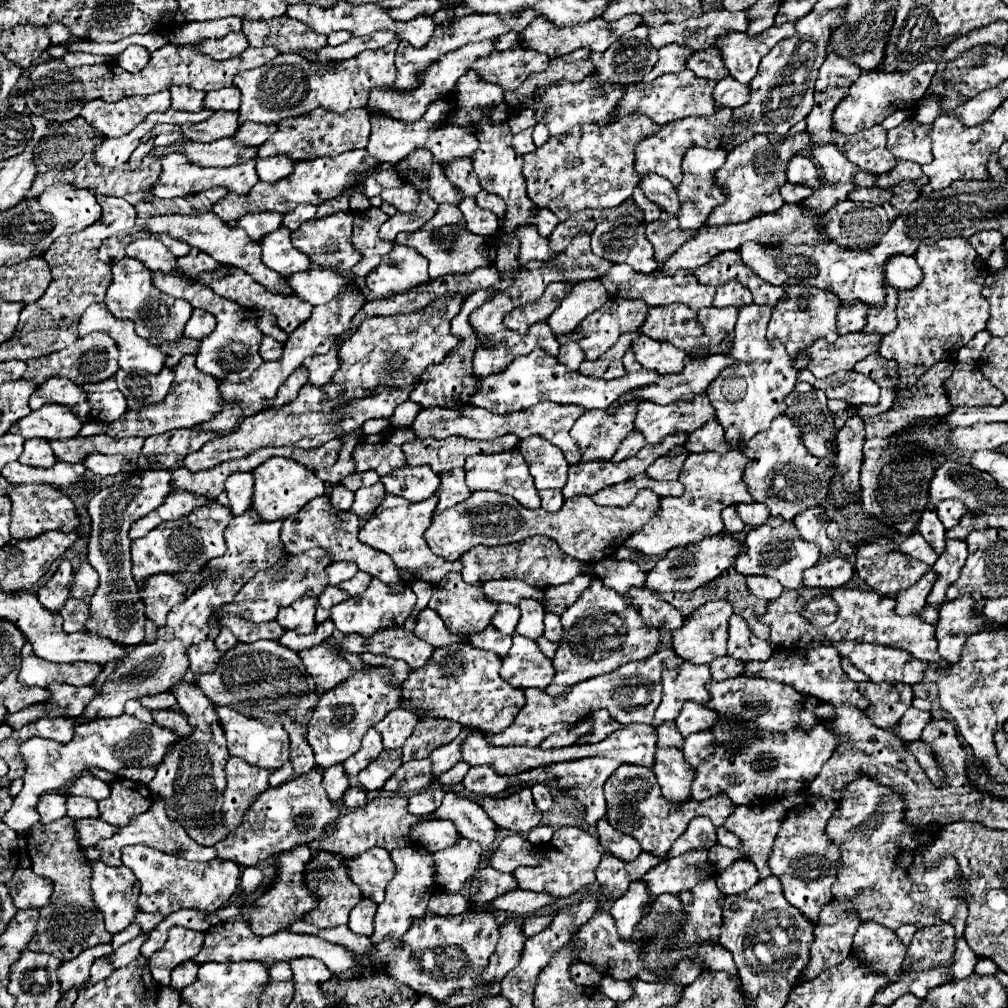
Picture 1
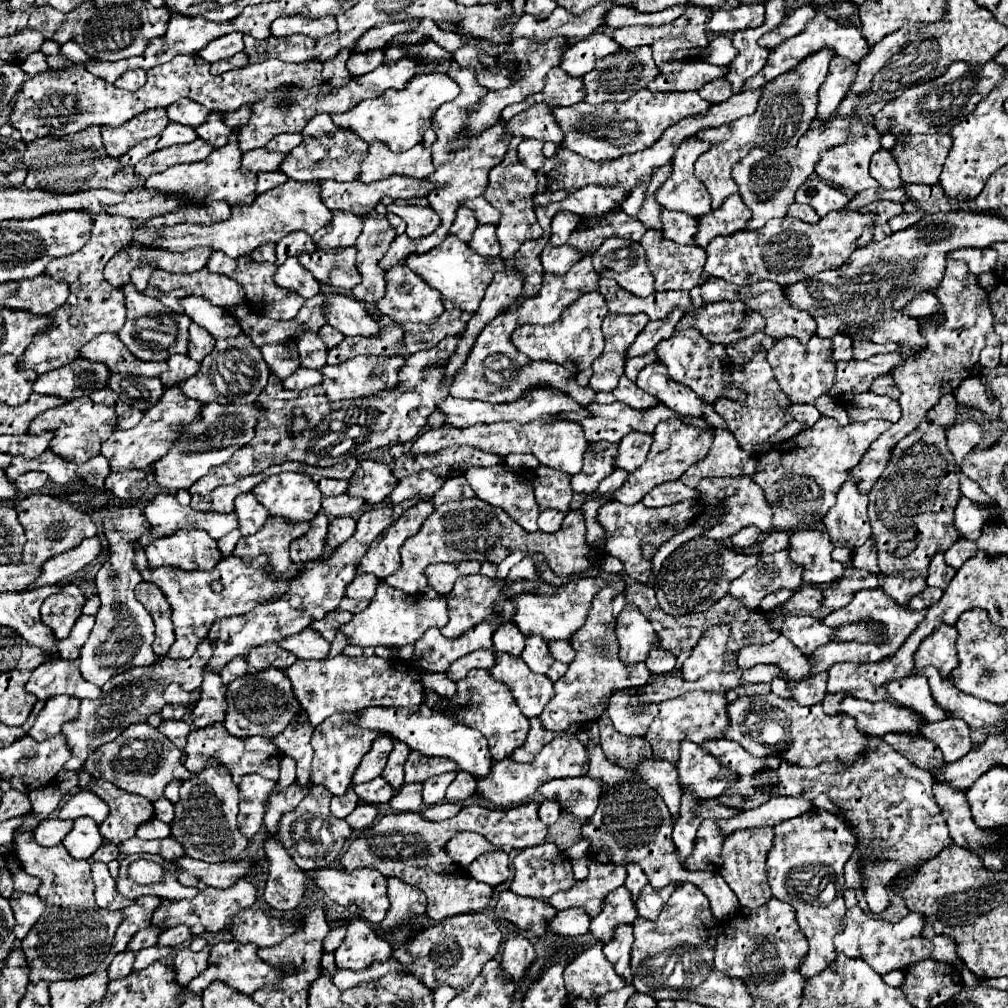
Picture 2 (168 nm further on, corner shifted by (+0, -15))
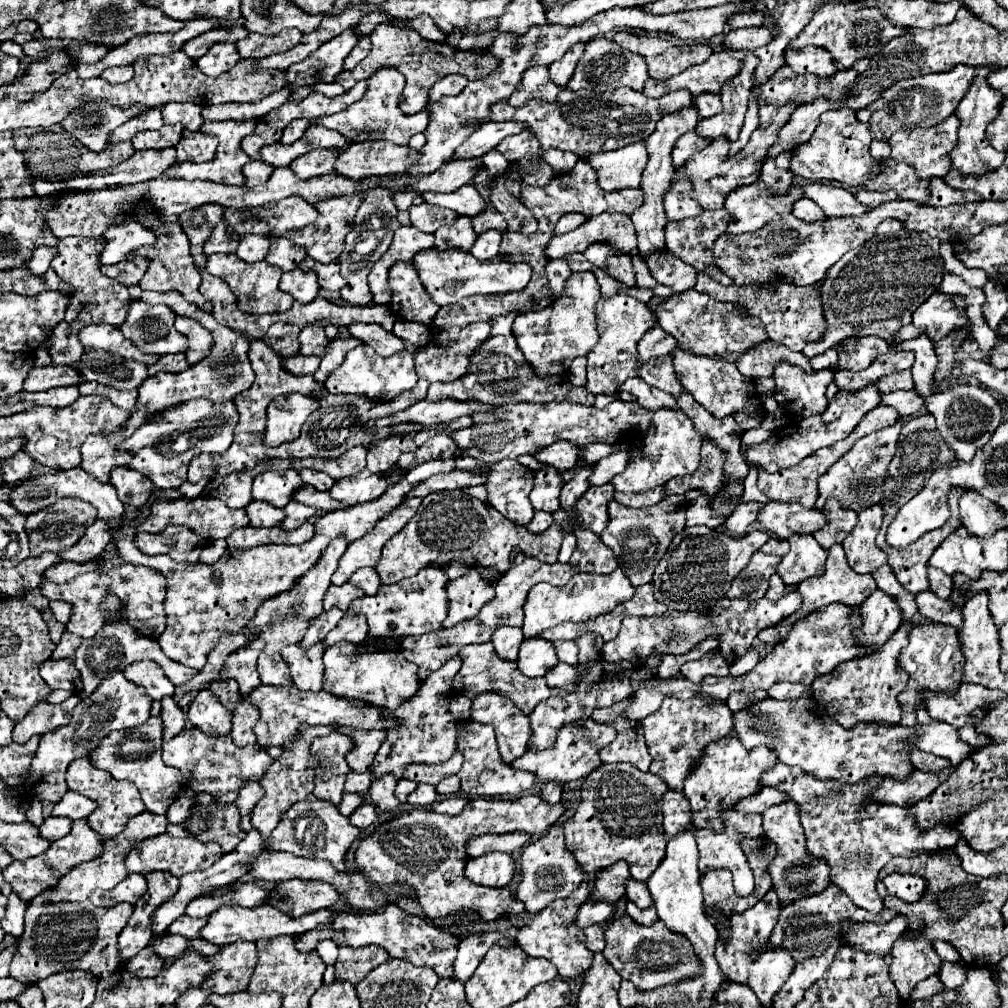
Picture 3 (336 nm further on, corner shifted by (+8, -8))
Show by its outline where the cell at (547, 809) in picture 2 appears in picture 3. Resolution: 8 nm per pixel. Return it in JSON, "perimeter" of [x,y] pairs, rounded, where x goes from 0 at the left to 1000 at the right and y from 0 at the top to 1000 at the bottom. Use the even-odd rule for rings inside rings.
{"perimeter":[[[543,776],[537,784],[537,792],[543,796],[543,798],[551,798],[551,796],[557,796],[557,788],[559,788],[559,780],[553,778],[553,776]]]}

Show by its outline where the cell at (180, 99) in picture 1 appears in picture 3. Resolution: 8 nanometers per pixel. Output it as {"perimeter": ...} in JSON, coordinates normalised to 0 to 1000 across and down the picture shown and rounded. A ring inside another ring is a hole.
{"perimeter":[[[168,101],[160,107],[164,123],[182,123],[186,129],[195,131],[199,125],[199,105],[197,103],[182,103],[182,101]]]}

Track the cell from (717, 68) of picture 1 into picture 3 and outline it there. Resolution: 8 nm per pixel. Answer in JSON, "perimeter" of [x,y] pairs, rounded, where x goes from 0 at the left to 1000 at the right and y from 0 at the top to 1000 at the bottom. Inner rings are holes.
{"perimeter":[[[691,95],[691,107],[697,117],[705,117],[715,111],[715,97],[713,95]]]}

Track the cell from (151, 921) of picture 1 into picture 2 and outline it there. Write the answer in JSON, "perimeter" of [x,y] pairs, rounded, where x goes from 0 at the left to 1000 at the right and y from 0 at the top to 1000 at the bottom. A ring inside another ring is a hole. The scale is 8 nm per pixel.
{"perimeter":[[[170,920],[170,922],[164,922],[158,926],[156,939],[178,939],[184,934],[188,934],[189,930],[191,928],[189,928],[188,920]]]}

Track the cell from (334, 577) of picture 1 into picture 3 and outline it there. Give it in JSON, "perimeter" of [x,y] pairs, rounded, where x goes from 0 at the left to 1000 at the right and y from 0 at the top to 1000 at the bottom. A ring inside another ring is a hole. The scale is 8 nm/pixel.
{"perimeter":[[[356,563],[348,573],[346,573],[348,579],[352,579],[354,583],[358,583],[362,589],[366,591],[372,591],[376,581],[378,581],[378,575],[374,571],[374,565],[372,563]]]}

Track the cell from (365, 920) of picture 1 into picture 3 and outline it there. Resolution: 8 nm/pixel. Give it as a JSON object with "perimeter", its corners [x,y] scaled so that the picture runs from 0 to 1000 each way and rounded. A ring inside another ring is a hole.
{"perimeter":[[[336,940],[332,970],[354,978],[370,960],[382,956],[386,946],[380,940]]]}

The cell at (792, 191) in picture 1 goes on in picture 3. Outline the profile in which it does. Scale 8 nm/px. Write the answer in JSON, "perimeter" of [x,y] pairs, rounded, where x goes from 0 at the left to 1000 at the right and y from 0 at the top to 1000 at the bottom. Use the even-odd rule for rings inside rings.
{"perimeter":[[[795,196],[791,198],[791,204],[787,206],[787,214],[797,218],[797,220],[813,220],[813,218],[820,218],[820,212],[803,196]]]}

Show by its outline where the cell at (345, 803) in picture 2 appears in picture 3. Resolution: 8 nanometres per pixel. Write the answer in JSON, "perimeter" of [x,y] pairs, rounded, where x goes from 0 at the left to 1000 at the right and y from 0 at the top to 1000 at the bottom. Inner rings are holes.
{"perimeter":[[[342,788],[340,794],[338,794],[338,798],[334,802],[336,802],[336,806],[340,810],[348,810],[358,798],[360,798],[360,792],[358,790],[346,790],[346,788]]]}

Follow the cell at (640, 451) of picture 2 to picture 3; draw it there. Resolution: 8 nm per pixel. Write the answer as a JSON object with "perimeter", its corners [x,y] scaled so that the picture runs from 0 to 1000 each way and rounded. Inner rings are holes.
{"perimeter":[[[612,446],[610,450],[594,456],[594,460],[590,460],[586,472],[584,472],[584,480],[586,482],[596,482],[606,478],[606,474],[614,468],[620,466],[620,460],[624,456],[624,450],[620,446]]]}

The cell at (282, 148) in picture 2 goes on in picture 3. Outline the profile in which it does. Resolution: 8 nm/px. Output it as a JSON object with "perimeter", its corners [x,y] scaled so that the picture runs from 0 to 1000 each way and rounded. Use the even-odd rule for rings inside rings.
{"perimeter":[[[291,119],[283,131],[281,131],[281,137],[279,137],[279,143],[291,143],[293,139],[297,139],[301,135],[301,131],[309,125],[307,119]]]}

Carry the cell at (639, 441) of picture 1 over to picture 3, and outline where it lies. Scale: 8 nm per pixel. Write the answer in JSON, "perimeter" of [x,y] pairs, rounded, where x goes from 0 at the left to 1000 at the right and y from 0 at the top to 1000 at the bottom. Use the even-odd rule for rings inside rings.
{"perimeter":[[[606,480],[586,482],[580,492],[572,498],[572,510],[576,516],[576,524],[584,524],[590,530],[596,530],[604,518],[602,500],[608,496],[610,484]]]}

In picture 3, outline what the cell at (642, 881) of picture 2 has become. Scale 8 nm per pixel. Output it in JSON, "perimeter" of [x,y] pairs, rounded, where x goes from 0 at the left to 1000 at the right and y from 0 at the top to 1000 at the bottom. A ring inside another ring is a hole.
{"perimeter":[[[628,871],[622,873],[622,893],[632,897],[634,901],[644,901],[648,899],[648,891],[644,887],[644,881],[640,875],[632,875]]]}

